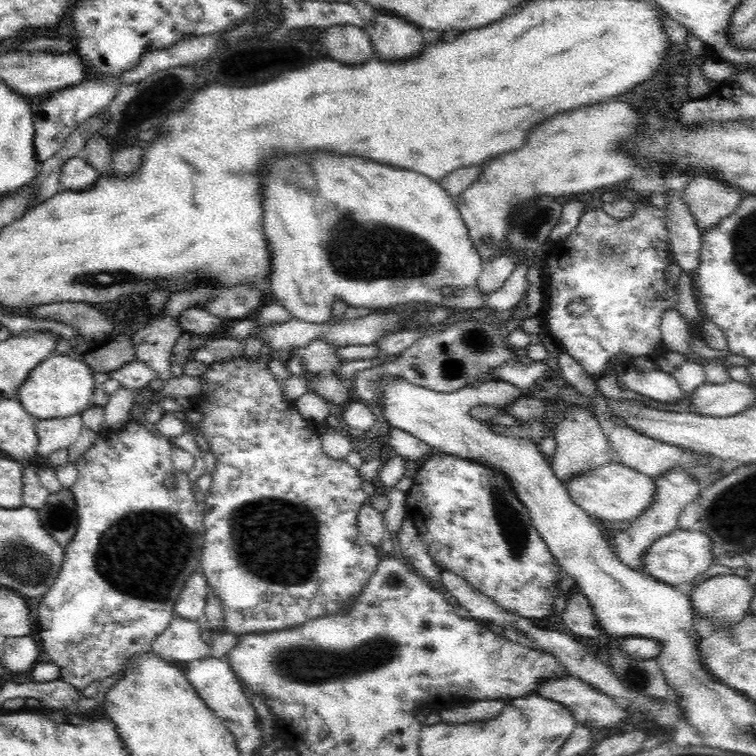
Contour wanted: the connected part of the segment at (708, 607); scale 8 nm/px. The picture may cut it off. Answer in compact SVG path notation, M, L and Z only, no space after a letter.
M731 574L715 575L694 585L691 605L698 617L718 621L729 629L748 612L755 593L747 578Z

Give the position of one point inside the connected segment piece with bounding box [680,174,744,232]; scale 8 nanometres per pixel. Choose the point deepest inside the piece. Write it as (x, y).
(709, 199)

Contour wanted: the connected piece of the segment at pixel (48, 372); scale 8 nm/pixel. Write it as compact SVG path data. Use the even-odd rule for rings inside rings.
M52 353L30 371L24 384L19 386L17 397L24 409L40 420L81 414L93 405L92 394L98 386L94 374L82 357Z

